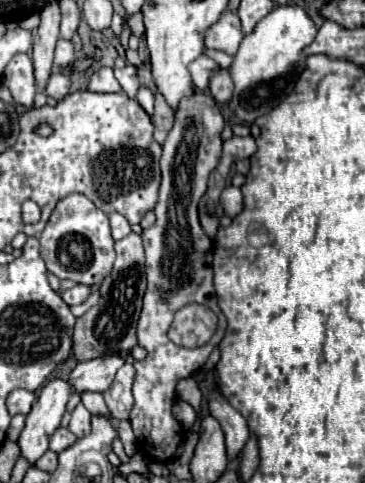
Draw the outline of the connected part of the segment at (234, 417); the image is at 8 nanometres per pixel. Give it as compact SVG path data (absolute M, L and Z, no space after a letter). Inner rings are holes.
M215 389L209 393L207 397L207 405L209 405L209 413L221 423L221 429L225 433L225 447L227 447L227 455L231 459L235 459L241 449L247 443L249 437L249 429L247 429L247 421L241 417L239 411L235 411L225 397Z

